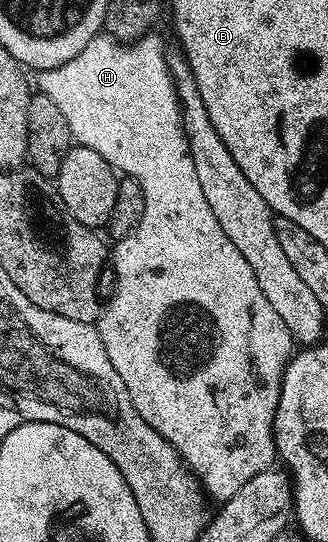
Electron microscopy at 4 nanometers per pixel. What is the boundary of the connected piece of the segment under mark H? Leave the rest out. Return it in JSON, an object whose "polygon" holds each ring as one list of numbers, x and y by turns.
{"polygon":[[150,31,141,34,132,43,122,43,115,37,108,35,98,35,75,55,75,59,67,59,54,69,43,69,36,74,36,88,47,99,52,99,63,111,63,119,67,119,70,138,76,144,83,147,91,147,91,151,99,151,103,159,114,169,120,171,124,176,134,177,143,187,143,199,145,200,145,210,143,219,128,237,120,238,117,245,111,249,111,269,117,276,117,294,102,308,99,320,95,328,97,334,103,339,103,347,107,351,107,359,111,359,111,367,119,371,119,379,123,379,127,387,127,395,131,395,131,403,135,403,135,411,143,415,143,419,163,439,175,447,175,451,181,456,181,460,189,466,194,477,201,482,202,489,214,502,220,503,226,501,243,483,255,479,262,471,270,468,277,457,277,448,273,442,273,424,275,423,275,411,279,407,279,391,281,390,281,377,285,374,285,364,288,363,291,354,295,349,295,342,287,331,283,319,279,319,279,314,275,312,275,307,267,303,267,295,259,288,259,283,255,280,255,271,251,271,251,263,243,259,243,255,223,235,223,227,219,227,219,219,215,219,215,211,203,199,203,187,199,187,199,179,195,175,195,163,189,154,189,144,185,138,185,128,181,122,181,104,177,98,177,86,169,73,167,59,165,58,167,46,161,42,161,37,157,31]]}

